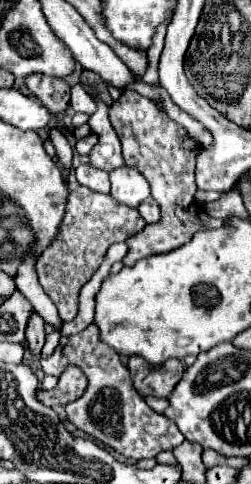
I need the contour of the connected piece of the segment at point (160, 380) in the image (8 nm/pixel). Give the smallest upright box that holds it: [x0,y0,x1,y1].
[129,357,183,397]

